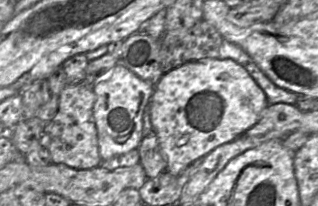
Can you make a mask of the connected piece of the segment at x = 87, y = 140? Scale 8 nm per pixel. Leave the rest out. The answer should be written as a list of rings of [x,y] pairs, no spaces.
[[[82,83],[67,84],[59,94],[59,107],[56,115],[45,128],[45,143],[52,161],[75,169],[91,169],[102,163],[99,152],[98,132],[93,117],[96,95]]]

